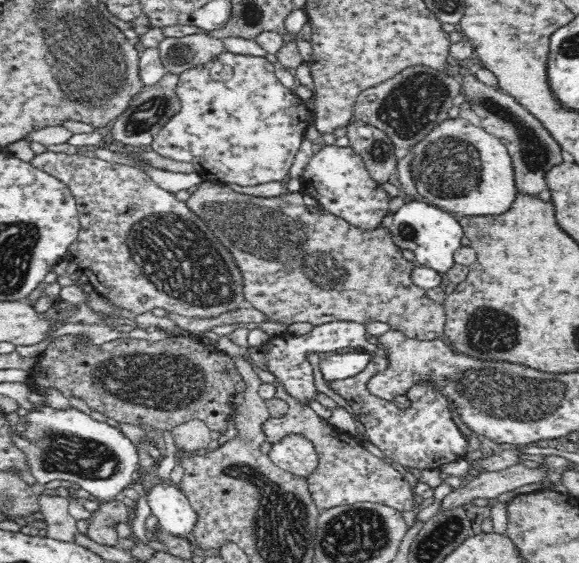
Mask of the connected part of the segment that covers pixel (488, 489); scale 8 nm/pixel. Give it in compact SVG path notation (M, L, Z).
M515 464L502 471L481 473L465 487L451 491L443 499L441 509L452 509L480 497L487 500L523 485L541 483L548 470L543 465L539 468L528 468L523 464Z

